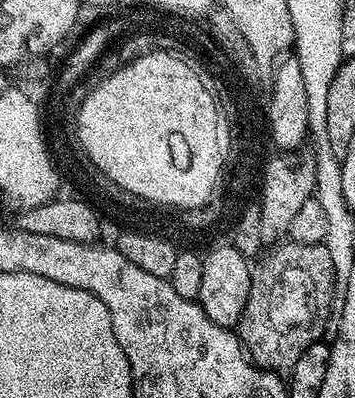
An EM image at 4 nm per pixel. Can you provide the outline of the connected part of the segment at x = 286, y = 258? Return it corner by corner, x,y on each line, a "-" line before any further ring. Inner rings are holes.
281,242
276,246
268,249
269,253
256,257
255,263
251,268
251,294
247,294
247,306
243,306
243,314
241,320
237,323
236,333
241,338
245,351
248,352
250,360
258,364
260,368
266,368
269,372
278,374
287,374
295,366
295,362
299,362
299,358
303,355
303,350
307,350
307,346
318,343
322,339
321,336
325,332
325,327
331,324
329,315
333,309
333,291
335,290
335,266
331,266
331,254
327,254
324,244
294,244
292,242

